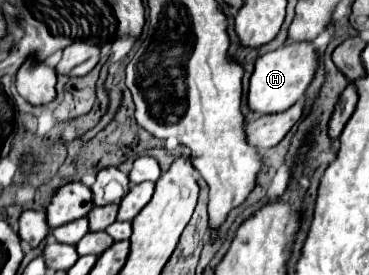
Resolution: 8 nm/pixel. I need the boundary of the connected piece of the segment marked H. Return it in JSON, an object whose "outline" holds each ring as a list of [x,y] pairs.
{"outline":[[[286,43],[284,47],[262,55],[256,61],[254,73],[250,77],[248,109],[260,115],[272,115],[272,113],[286,111],[296,101],[304,99],[306,89],[314,79],[316,67],[318,67],[318,59],[316,59],[316,51],[312,43]]]}

